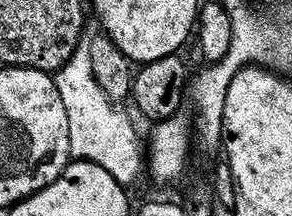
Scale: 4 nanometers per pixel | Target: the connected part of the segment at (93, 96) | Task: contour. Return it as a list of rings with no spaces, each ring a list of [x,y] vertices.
[[[87,50],[77,51],[75,57],[64,66],[61,71],[55,72],[56,88],[58,97],[62,97],[62,105],[66,105],[66,117],[70,117],[70,149],[73,160],[84,160],[93,162],[106,169],[115,181],[121,183],[125,188],[131,188],[131,183],[140,179],[140,174],[146,171],[146,151],[140,148],[140,135],[132,124],[132,119],[121,109],[110,97],[102,91],[102,87],[94,79],[94,72],[91,69],[90,57]]]

